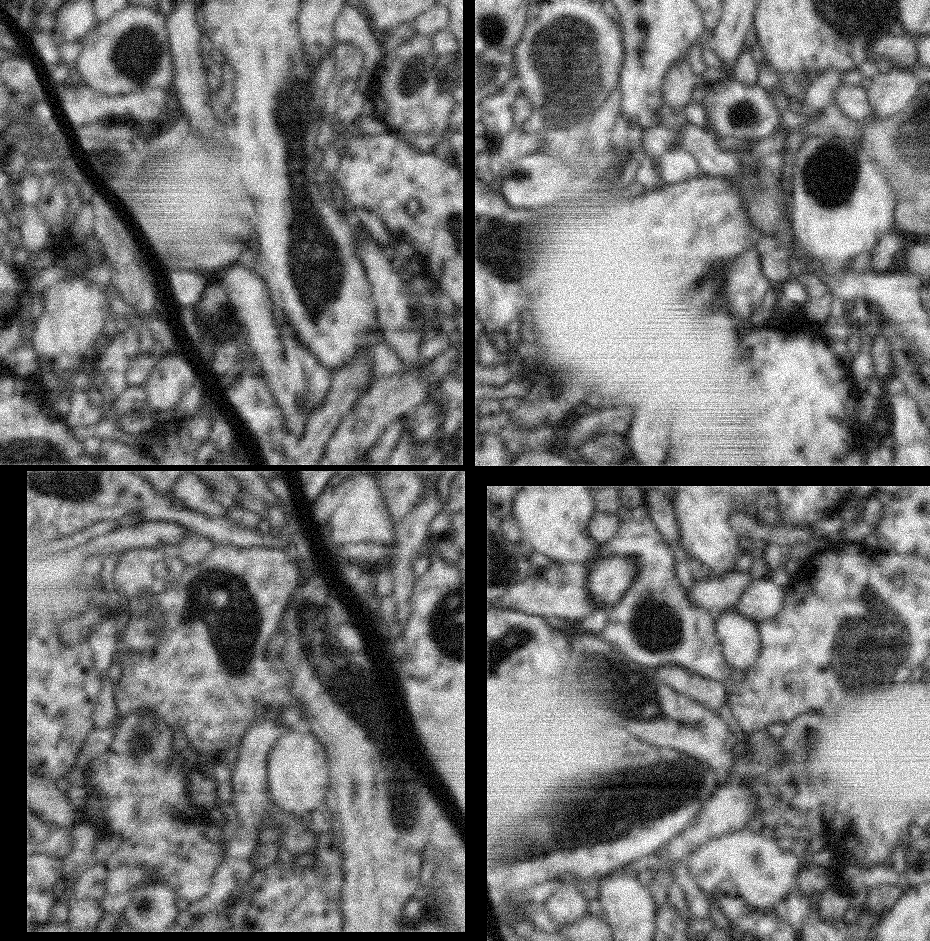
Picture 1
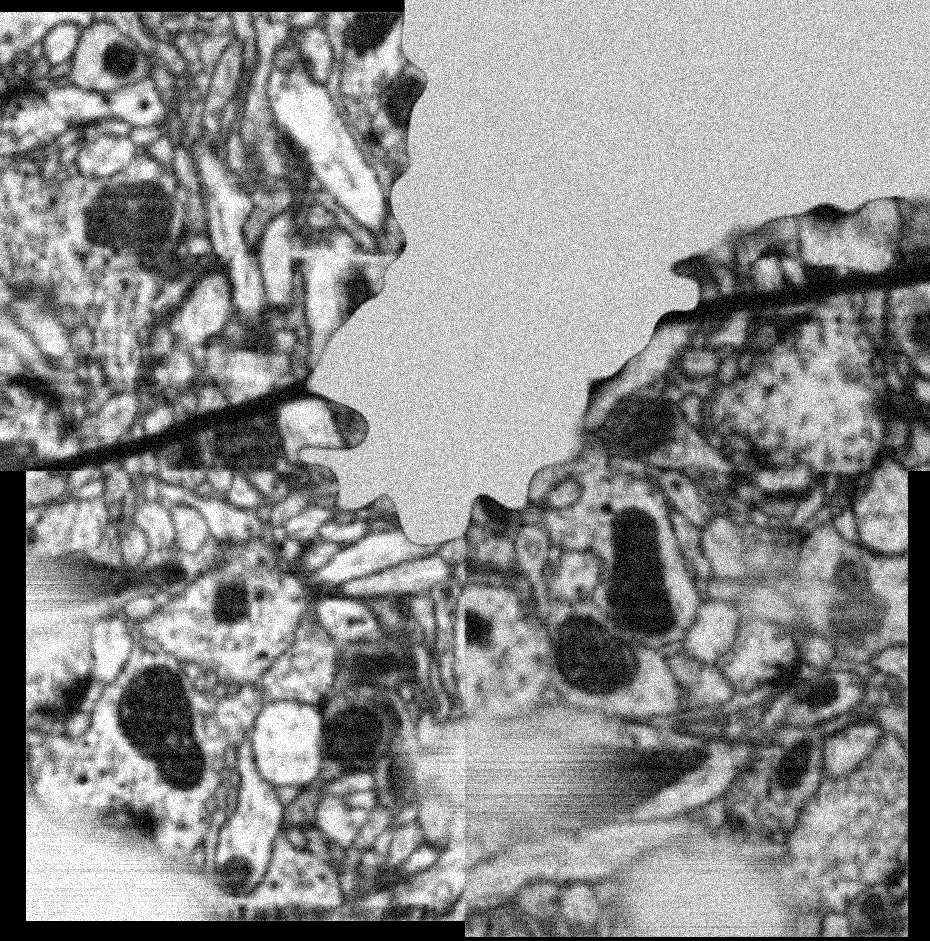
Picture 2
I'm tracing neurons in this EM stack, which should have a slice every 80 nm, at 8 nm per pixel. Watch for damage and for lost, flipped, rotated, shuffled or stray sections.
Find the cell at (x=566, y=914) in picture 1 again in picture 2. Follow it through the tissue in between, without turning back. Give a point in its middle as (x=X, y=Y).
(x=581, y=907)

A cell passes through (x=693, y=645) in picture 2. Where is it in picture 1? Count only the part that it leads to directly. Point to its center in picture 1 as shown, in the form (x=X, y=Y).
(x=740, y=638)

